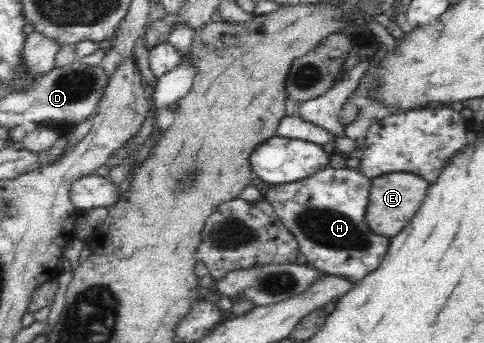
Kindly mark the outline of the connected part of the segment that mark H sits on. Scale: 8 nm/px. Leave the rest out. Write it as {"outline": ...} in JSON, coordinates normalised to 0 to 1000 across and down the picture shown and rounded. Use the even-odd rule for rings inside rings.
{"outline":[[[692,478],[667,484],[618,528],[568,539],[541,577],[564,601],[570,633],[607,688],[634,776],[655,784],[663,799],[692,799],[738,825],[783,778],[806,714],[806,697],[767,676],[752,644],[762,551],[764,519],[750,513],[733,484],[725,478],[721,487],[700,490]]]}

